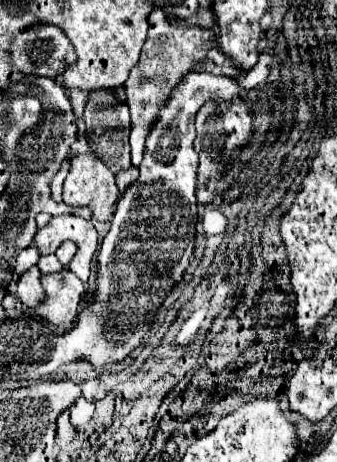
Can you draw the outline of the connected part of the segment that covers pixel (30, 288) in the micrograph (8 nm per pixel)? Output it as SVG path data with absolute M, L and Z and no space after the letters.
M32 267L24 275L20 275L20 279L18 279L18 297L30 309L38 307L38 301L44 299L44 291L42 291L42 285L40 285L40 271L36 267Z

